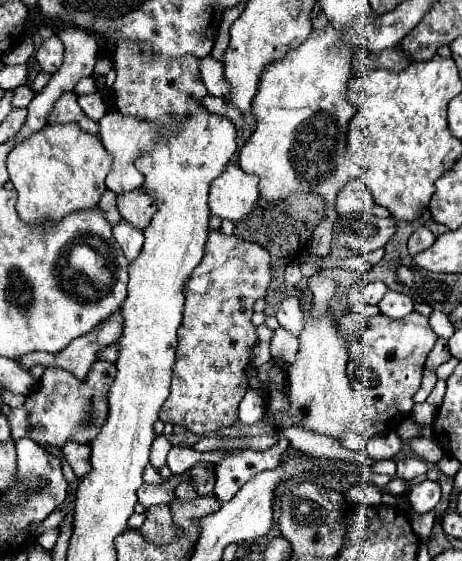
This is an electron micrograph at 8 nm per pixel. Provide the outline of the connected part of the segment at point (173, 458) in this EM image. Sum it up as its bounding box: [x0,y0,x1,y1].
[167,446,228,474]

